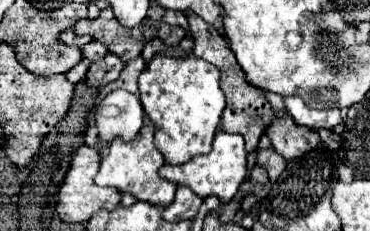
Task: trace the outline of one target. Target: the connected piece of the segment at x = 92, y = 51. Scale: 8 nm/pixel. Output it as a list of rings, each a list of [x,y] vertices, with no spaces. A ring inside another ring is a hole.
[[[89,42],[89,44],[85,44],[85,46],[81,48],[81,54],[83,54],[83,58],[95,62],[95,60],[101,60],[101,58],[107,54],[107,50],[105,50],[105,46],[101,46],[99,42]]]

